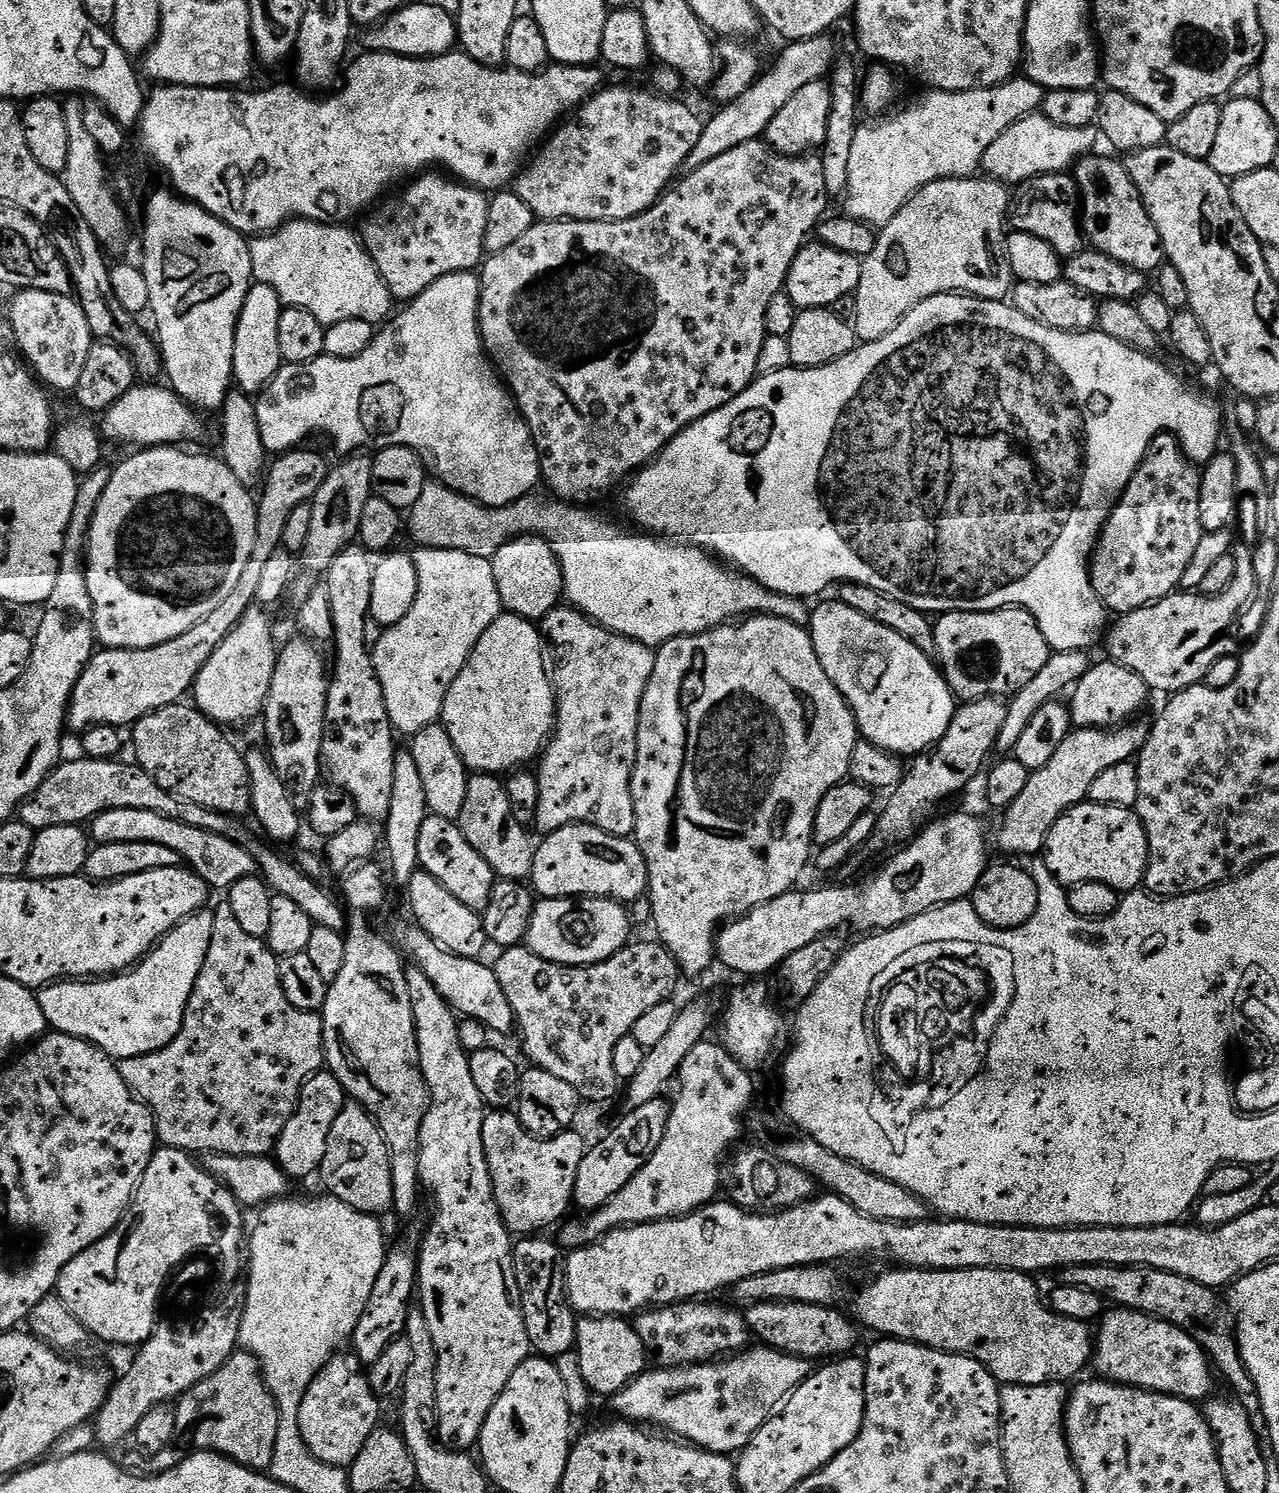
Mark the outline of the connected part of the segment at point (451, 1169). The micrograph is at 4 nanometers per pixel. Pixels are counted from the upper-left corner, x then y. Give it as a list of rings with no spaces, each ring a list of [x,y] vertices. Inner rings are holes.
[[[409,967],[407,973],[420,1069],[428,1087],[428,1113],[422,1118],[418,1154],[420,1182],[423,1191],[427,1195],[429,1192],[436,1203],[428,1233],[420,1248],[418,1244],[418,1304],[424,1309],[438,1358],[434,1432],[446,1448],[472,1450],[480,1443],[482,1426],[490,1410],[494,1410],[494,1402],[498,1402],[502,1390],[506,1390],[514,1370],[528,1359],[530,1345],[512,1257],[514,1240],[500,1217],[484,1153],[482,1126],[486,1105],[482,1094],[478,1094],[474,1074],[470,1074],[469,1053],[460,1041],[460,1020],[420,968]]]

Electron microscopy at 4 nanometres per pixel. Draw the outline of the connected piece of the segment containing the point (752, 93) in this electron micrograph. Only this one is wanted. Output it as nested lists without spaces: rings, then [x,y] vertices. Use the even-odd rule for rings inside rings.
[[[825,34],[785,43],[780,57],[761,71],[746,94],[738,94],[738,98],[730,103],[717,107],[712,121],[709,119],[704,125],[702,138],[698,138],[694,150],[690,150],[683,171],[689,173],[698,170],[698,166],[706,166],[706,162],[718,158],[718,154],[726,154],[726,150],[734,150],[734,146],[742,146],[742,142],[761,139],[770,122],[774,122],[774,114],[778,114],[778,110],[782,110],[782,106],[786,106],[786,102],[790,102],[790,98],[794,98],[802,86],[810,86],[810,82],[824,80],[829,75],[838,56],[832,38]]]

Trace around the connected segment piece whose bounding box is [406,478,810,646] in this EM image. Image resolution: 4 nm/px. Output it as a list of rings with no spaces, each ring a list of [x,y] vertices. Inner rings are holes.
[[[432,478],[424,484],[421,497],[418,498],[406,516],[406,530],[416,540],[419,547],[445,548],[462,550],[478,558],[491,560],[506,542],[517,534],[540,536],[548,542],[554,554],[560,559],[560,569],[564,575],[564,596],[567,603],[584,613],[589,620],[617,632],[640,644],[659,646],[667,640],[679,636],[697,636],[711,628],[719,628],[737,618],[754,616],[777,616],[795,624],[807,625],[810,620],[810,608],[803,599],[783,596],[771,592],[739,570],[725,566],[717,557],[707,553],[703,548],[688,542],[673,542],[668,538],[657,538],[651,534],[627,532],[616,524],[607,524],[600,516],[584,512],[583,507],[573,506],[559,499],[543,500],[537,494],[523,496],[520,500],[504,508],[487,508],[468,496],[447,488],[439,480]]]

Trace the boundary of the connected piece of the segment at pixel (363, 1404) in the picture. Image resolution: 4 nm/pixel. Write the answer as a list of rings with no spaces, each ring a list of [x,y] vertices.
[[[355,1354],[344,1355],[333,1356],[331,1362],[316,1375],[314,1382],[310,1382],[310,1390],[306,1390],[306,1398],[302,1398],[298,1420],[302,1438],[306,1442],[310,1454],[314,1454],[314,1458],[318,1458],[318,1462],[347,1470],[362,1454],[362,1448],[366,1446],[366,1438],[370,1438],[370,1434],[381,1423],[380,1404],[382,1404],[382,1400],[381,1397],[374,1394],[360,1359]]]

